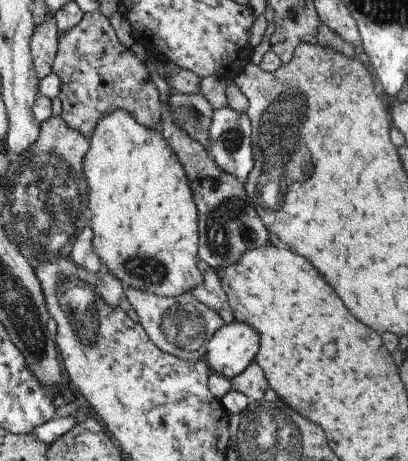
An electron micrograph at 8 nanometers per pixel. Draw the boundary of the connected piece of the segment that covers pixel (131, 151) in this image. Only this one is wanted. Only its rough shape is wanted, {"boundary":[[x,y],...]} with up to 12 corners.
{"boundary":[[103,114],[82,158],[95,253],[125,287],[203,281],[160,128]]}

